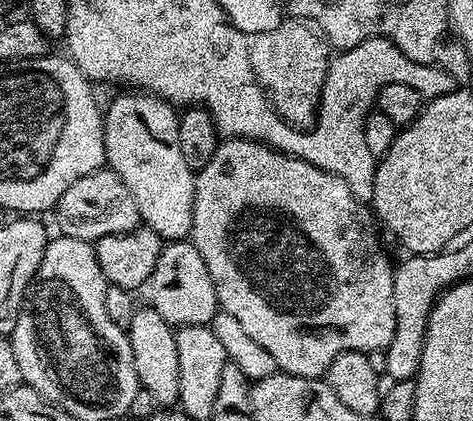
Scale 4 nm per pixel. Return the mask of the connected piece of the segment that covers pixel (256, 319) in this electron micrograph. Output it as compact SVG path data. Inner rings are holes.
M226 138L219 143L216 154L212 154L212 162L197 169L194 177L192 226L192 242L196 250L200 250L200 258L204 258L204 266L208 266L208 274L212 274L212 286L216 286L219 309L232 314L232 318L236 318L236 322L244 326L245 332L259 346L264 346L264 350L268 350L272 358L276 358L281 371L304 378L322 378L325 377L328 366L332 366L332 362L340 354L385 350L392 342L392 334L396 334L396 306L392 298L395 265L390 264L382 249L382 240L378 237L379 225L373 211L349 192L348 182L344 182L344 178L328 170L320 170L286 152L277 152L275 148L269 148L259 140Z

